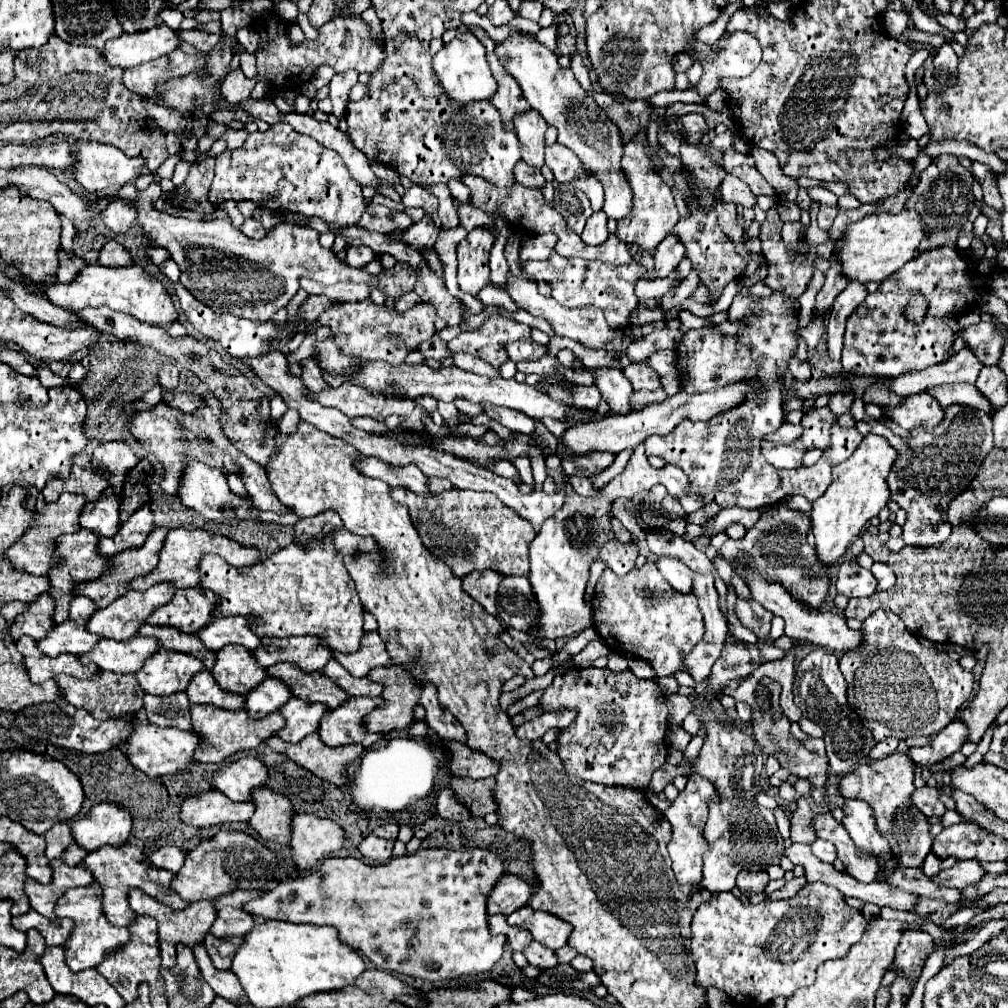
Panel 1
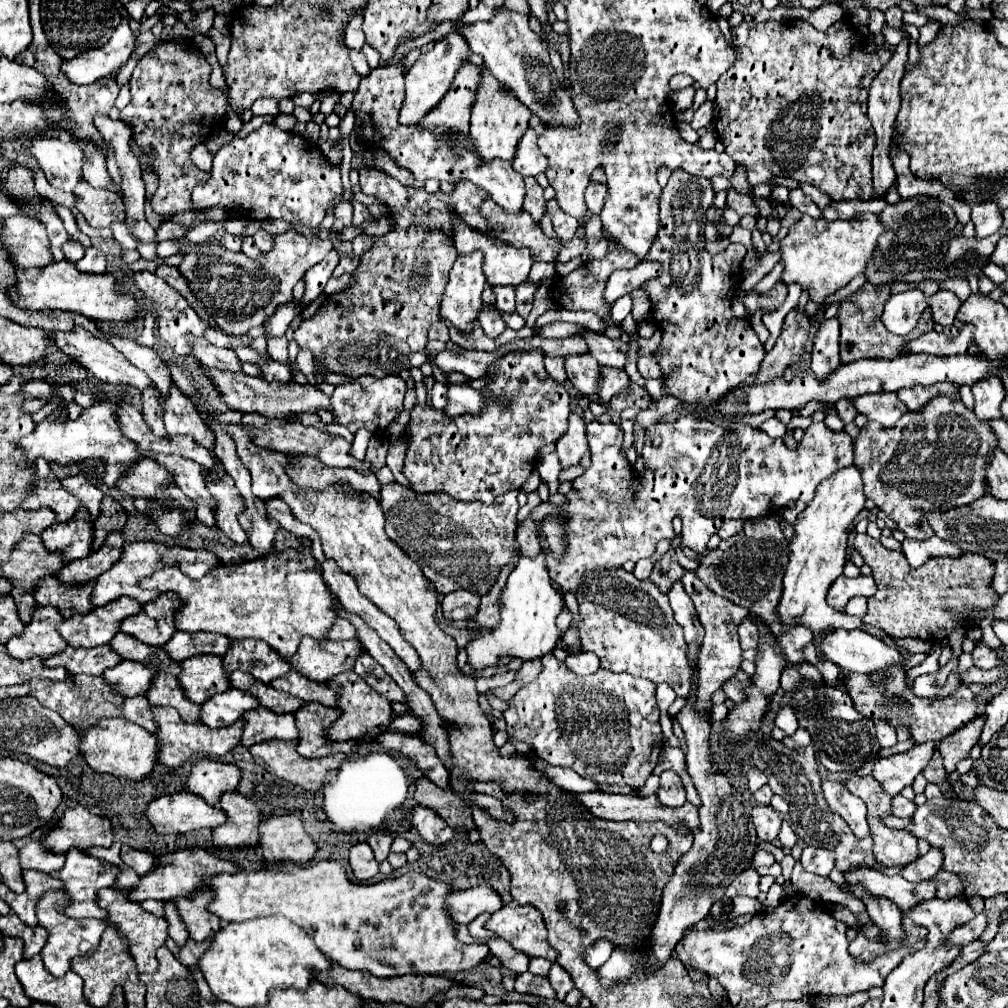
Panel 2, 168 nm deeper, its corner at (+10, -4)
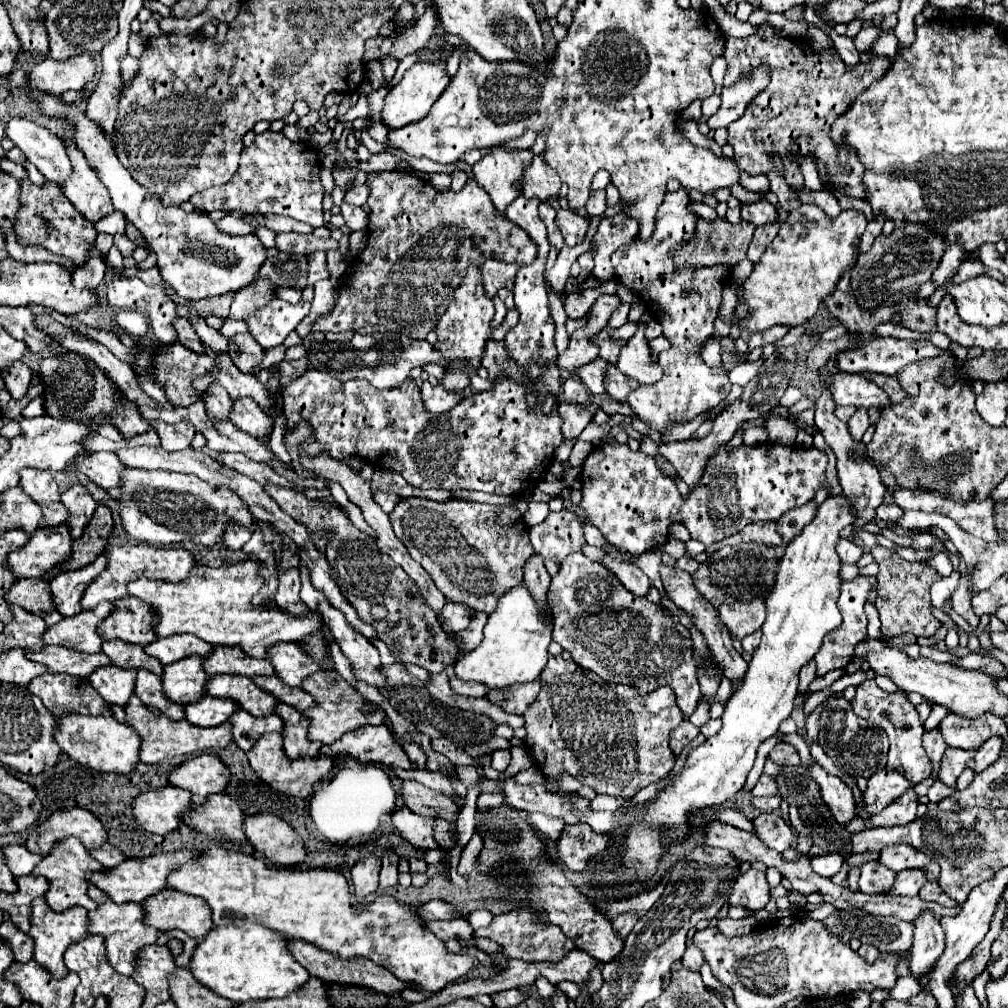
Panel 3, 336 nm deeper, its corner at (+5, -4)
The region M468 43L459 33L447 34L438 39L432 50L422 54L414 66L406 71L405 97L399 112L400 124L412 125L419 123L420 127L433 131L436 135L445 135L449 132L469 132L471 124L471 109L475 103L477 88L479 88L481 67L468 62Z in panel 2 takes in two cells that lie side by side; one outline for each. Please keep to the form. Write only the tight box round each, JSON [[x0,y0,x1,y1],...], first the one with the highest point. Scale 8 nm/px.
[[399,33,469,125],[419,64,481,135]]

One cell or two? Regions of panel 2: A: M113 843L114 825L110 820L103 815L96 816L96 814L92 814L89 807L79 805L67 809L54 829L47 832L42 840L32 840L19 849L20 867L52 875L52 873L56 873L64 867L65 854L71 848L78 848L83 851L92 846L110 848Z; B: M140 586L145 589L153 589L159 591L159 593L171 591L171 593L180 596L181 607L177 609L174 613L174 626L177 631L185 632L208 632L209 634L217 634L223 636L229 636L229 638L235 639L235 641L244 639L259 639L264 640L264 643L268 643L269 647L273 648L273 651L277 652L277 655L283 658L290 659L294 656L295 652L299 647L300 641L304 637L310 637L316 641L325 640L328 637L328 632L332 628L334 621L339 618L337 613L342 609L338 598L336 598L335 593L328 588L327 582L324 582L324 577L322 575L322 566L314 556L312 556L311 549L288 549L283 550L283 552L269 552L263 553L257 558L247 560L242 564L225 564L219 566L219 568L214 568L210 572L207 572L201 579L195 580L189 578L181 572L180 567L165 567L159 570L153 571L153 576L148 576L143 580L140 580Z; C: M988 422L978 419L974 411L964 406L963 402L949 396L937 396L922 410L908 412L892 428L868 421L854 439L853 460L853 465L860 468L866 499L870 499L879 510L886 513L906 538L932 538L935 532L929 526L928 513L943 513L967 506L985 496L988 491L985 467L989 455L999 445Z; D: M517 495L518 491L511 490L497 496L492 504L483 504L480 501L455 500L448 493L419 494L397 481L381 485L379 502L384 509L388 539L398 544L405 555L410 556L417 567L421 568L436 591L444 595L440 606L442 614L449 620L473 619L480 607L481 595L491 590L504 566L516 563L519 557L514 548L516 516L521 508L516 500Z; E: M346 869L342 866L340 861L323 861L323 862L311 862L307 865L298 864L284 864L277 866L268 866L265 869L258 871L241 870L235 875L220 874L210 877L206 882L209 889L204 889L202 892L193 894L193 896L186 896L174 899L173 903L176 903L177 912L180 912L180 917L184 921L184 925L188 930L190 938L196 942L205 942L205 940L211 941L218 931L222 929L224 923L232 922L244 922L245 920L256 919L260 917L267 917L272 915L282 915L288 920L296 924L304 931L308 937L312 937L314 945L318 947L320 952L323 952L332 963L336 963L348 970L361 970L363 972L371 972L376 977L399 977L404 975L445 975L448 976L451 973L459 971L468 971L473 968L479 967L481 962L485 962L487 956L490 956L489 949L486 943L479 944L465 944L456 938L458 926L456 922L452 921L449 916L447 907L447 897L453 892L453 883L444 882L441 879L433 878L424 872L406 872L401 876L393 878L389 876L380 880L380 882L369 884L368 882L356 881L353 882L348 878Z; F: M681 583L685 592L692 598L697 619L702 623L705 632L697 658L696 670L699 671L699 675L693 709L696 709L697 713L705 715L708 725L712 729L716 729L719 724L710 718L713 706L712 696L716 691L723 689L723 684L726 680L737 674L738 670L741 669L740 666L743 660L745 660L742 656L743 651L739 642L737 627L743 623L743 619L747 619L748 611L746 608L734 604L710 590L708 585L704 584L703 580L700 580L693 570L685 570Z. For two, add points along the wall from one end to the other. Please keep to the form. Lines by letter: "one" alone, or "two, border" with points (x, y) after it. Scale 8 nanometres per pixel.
A: two, border (42, 840), (42, 844), (49, 850), (64, 854)
B: one
C: one
D: two, border (444, 595), (457, 588), (475, 591), (480, 595)
E: two, border (210, 888), (212, 900), (207, 909), (224, 922)
F: one

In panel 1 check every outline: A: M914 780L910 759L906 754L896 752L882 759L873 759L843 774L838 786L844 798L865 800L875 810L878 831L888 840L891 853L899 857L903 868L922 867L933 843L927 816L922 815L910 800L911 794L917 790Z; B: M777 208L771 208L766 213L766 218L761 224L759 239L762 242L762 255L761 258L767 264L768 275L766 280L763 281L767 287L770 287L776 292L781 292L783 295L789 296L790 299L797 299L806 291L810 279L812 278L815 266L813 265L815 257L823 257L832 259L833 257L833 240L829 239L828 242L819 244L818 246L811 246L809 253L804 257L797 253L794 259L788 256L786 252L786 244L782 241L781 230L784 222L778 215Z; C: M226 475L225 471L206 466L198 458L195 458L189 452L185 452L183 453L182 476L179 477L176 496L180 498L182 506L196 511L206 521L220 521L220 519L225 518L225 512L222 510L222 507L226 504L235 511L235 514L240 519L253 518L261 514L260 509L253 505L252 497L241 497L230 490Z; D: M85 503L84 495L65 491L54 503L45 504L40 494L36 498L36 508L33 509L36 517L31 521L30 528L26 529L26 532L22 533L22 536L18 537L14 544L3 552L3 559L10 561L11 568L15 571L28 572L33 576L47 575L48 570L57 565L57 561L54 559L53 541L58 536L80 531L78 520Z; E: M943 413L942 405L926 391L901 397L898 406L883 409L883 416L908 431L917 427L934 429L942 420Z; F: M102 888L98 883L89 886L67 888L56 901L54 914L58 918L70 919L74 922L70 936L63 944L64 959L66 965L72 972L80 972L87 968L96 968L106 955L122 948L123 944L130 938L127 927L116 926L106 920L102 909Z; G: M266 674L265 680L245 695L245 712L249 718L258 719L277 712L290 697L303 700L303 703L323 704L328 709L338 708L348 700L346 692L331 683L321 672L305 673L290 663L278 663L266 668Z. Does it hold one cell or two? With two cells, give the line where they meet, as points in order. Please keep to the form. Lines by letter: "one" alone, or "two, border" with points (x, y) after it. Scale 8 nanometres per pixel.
A: one
B: one
C: one
D: one
E: one
F: one
G: two, border (267, 677), (279, 679), (291, 696)

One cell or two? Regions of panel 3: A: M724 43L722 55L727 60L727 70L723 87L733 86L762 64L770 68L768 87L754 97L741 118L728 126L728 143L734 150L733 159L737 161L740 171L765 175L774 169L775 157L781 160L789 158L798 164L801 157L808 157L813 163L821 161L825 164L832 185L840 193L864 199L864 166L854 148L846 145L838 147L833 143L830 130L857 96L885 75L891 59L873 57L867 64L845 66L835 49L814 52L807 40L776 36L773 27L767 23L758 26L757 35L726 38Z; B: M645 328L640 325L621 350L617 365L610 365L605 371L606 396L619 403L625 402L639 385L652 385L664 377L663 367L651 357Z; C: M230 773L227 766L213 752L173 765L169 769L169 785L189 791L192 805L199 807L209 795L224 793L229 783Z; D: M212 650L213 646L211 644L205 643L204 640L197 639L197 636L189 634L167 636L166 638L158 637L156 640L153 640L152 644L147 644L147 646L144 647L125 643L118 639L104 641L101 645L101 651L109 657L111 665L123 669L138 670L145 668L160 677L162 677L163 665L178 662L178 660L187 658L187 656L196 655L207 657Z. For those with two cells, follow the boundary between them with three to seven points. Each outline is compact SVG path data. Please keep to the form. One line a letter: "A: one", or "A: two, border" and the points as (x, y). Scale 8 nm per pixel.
A: one
B: two, border (616, 367), (628, 375), (639, 384)
C: one
D: two, border (143, 647), (142, 649), (148, 655), (156, 657), (164, 664)

